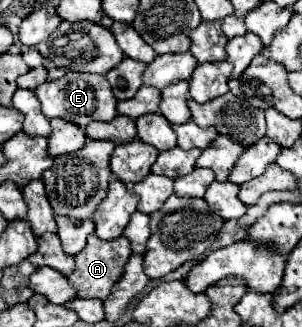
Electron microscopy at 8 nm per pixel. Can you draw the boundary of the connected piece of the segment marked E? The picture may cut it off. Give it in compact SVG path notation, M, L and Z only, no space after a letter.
M68 72L66 76L58 78L58 80L46 80L42 86L38 86L34 90L34 94L40 100L42 112L46 118L62 118L62 120L74 122L80 128L86 128L86 124L90 120L110 122L116 116L118 100L114 98L106 76Z

